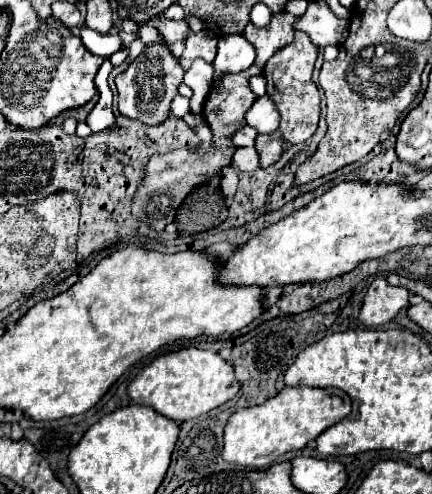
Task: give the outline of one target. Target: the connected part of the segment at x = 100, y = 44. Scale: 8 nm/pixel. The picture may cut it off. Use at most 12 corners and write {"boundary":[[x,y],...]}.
{"boundary":[[80,25],[80,39],[92,53],[110,57],[122,43]]}

